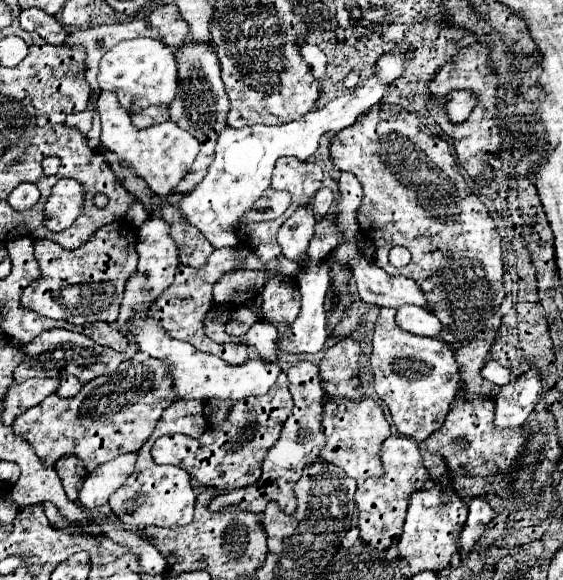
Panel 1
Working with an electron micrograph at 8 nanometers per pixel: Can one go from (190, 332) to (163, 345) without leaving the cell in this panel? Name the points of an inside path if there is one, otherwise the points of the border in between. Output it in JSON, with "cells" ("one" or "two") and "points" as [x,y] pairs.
{"cells":"two","points":[[146,311],[162,329],[165,329],[169,336],[189,342],[189,344],[203,352],[216,354],[219,358],[223,357],[229,364],[234,365]]}

